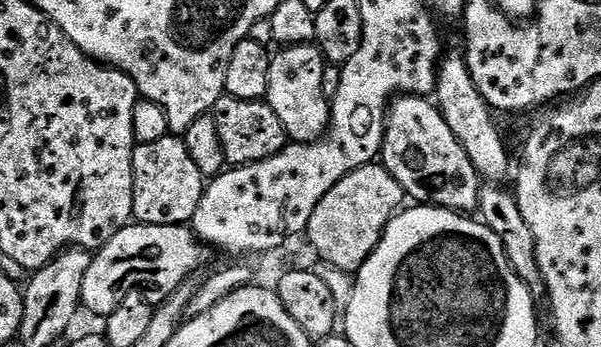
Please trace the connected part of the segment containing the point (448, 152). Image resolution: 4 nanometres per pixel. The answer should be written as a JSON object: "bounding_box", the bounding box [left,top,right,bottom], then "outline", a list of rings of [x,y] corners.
{"bounding_box":[379,94,482,212],"outline":[[[406,94],[390,101],[379,162],[399,180],[414,203],[458,212],[476,211],[482,179],[463,152],[463,144],[455,140],[455,132],[447,128],[447,120],[428,97]]]}

